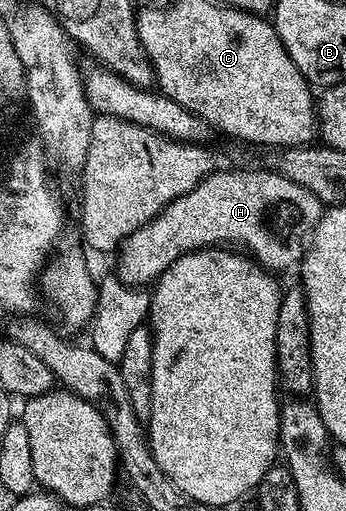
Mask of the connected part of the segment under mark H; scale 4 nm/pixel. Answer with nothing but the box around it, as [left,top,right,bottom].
[115,168,323,287]

